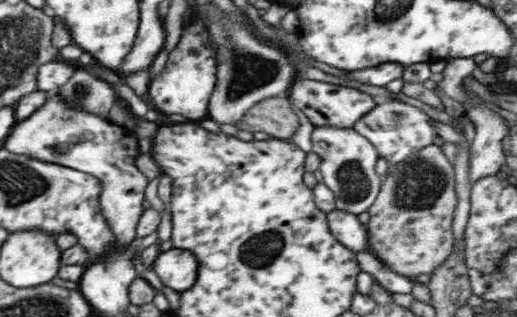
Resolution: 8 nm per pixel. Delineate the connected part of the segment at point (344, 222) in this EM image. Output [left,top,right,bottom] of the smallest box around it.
[325,209,367,253]

